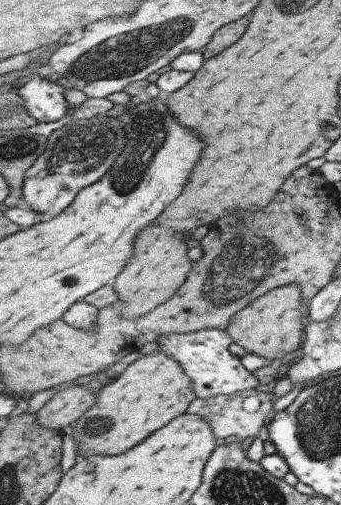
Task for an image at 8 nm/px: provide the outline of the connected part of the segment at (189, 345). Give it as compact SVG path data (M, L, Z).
M214 328L186 334L165 334L158 340L158 349L174 357L182 368L192 377L197 390L197 398L210 398L217 394L235 392L260 387L258 378L252 371L246 370L242 360L228 351L232 338L227 331Z

